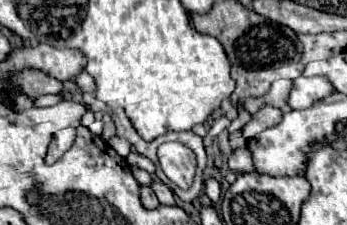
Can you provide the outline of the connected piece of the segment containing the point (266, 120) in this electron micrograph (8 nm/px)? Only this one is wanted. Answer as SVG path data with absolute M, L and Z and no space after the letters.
M263 107L255 115L251 115L251 119L243 125L241 133L243 133L245 139L253 139L253 137L257 137L257 133L261 133L261 131L277 125L277 121L281 121L281 117L283 117L283 113L279 109L275 109L275 107Z

